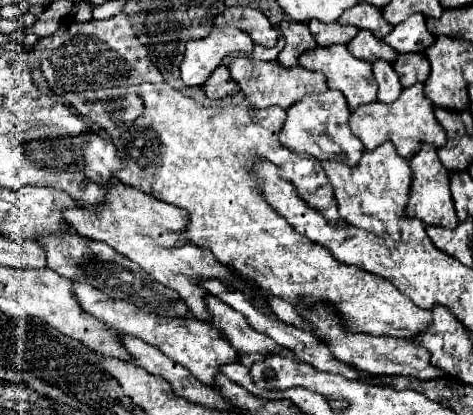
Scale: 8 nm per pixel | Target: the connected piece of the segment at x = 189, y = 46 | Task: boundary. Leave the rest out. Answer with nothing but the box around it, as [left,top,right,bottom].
[180,25,252,85]

